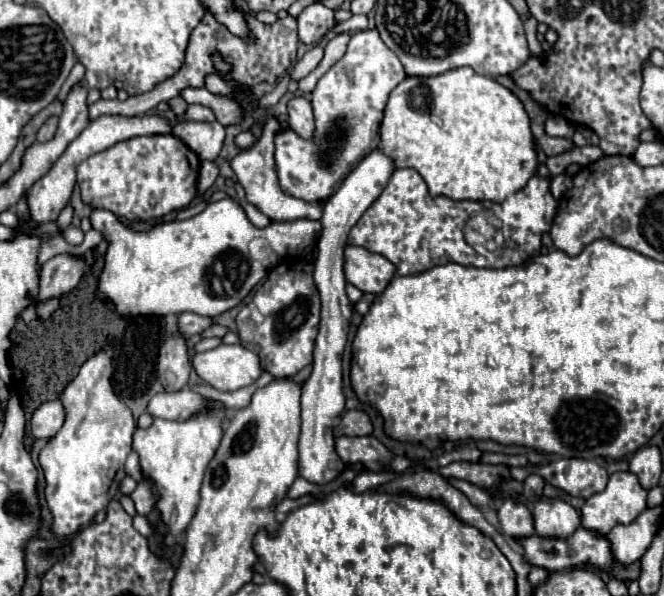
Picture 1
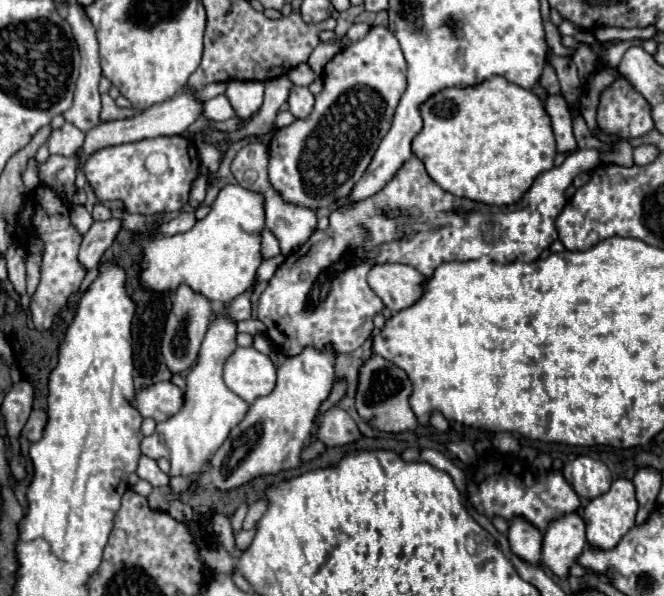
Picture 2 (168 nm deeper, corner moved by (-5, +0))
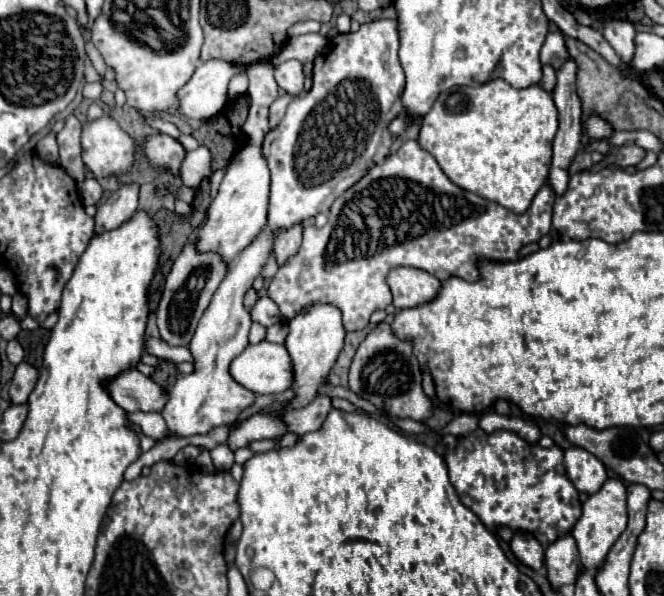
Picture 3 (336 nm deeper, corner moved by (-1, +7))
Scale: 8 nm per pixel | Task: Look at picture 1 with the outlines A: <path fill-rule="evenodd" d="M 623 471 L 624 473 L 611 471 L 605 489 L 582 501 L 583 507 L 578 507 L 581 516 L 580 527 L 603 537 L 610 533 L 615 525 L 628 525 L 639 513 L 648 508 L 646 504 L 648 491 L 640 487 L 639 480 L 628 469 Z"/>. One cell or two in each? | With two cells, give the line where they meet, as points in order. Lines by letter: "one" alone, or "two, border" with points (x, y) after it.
A: one

